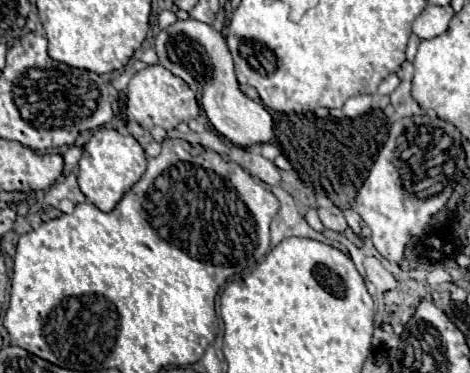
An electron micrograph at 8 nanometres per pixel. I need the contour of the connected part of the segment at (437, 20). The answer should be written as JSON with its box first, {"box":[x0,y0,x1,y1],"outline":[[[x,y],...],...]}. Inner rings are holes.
{"box":[413,6,453,40],"outline":[[[449,6],[437,8],[437,14],[435,16],[419,16],[413,22],[413,34],[419,40],[435,38],[435,36],[439,36],[439,34],[443,34],[447,30],[451,18],[453,18],[453,10]]]}

